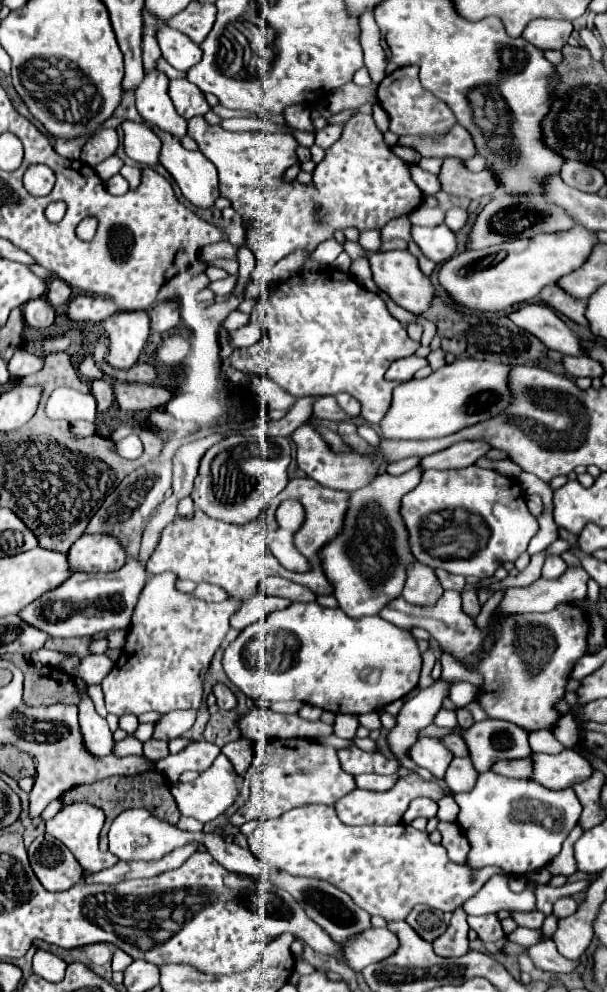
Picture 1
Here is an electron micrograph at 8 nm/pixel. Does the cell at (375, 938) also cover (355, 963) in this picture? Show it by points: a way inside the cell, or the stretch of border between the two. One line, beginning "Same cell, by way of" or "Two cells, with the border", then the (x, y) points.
Same cell, by way of (364, 955)

